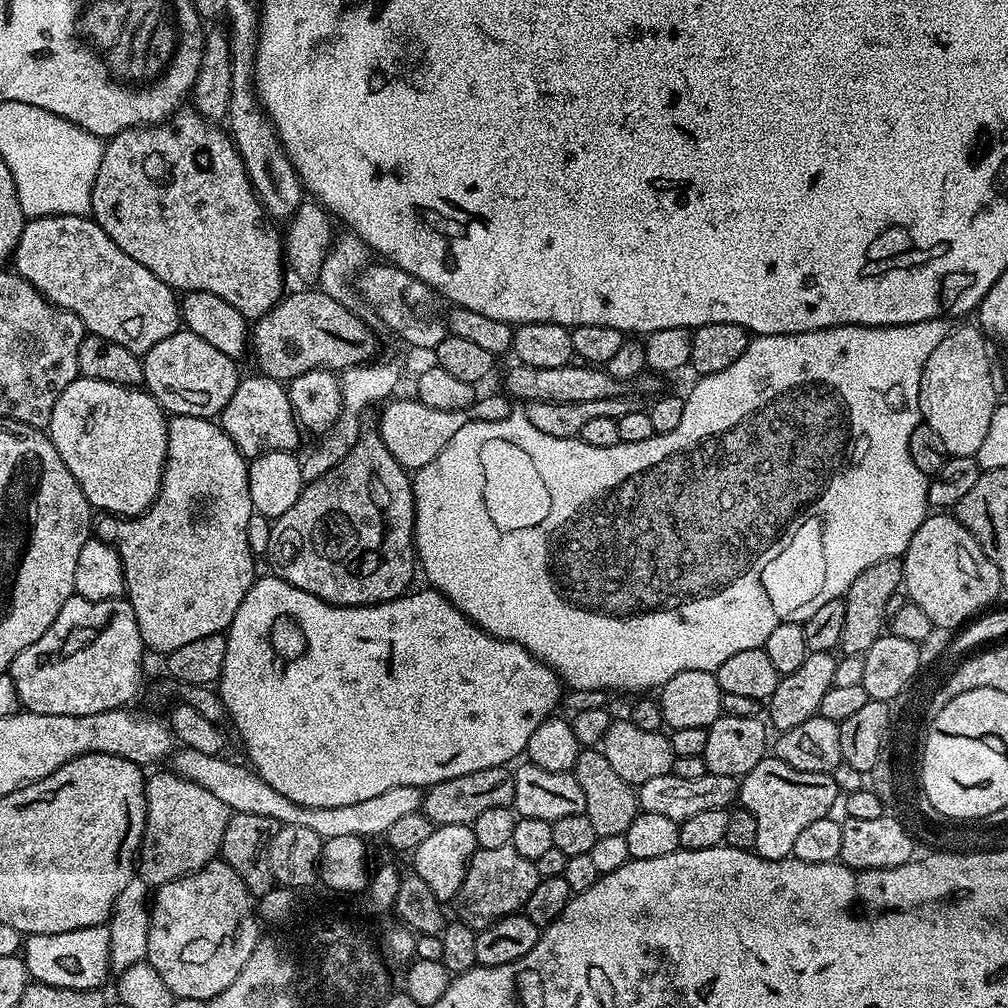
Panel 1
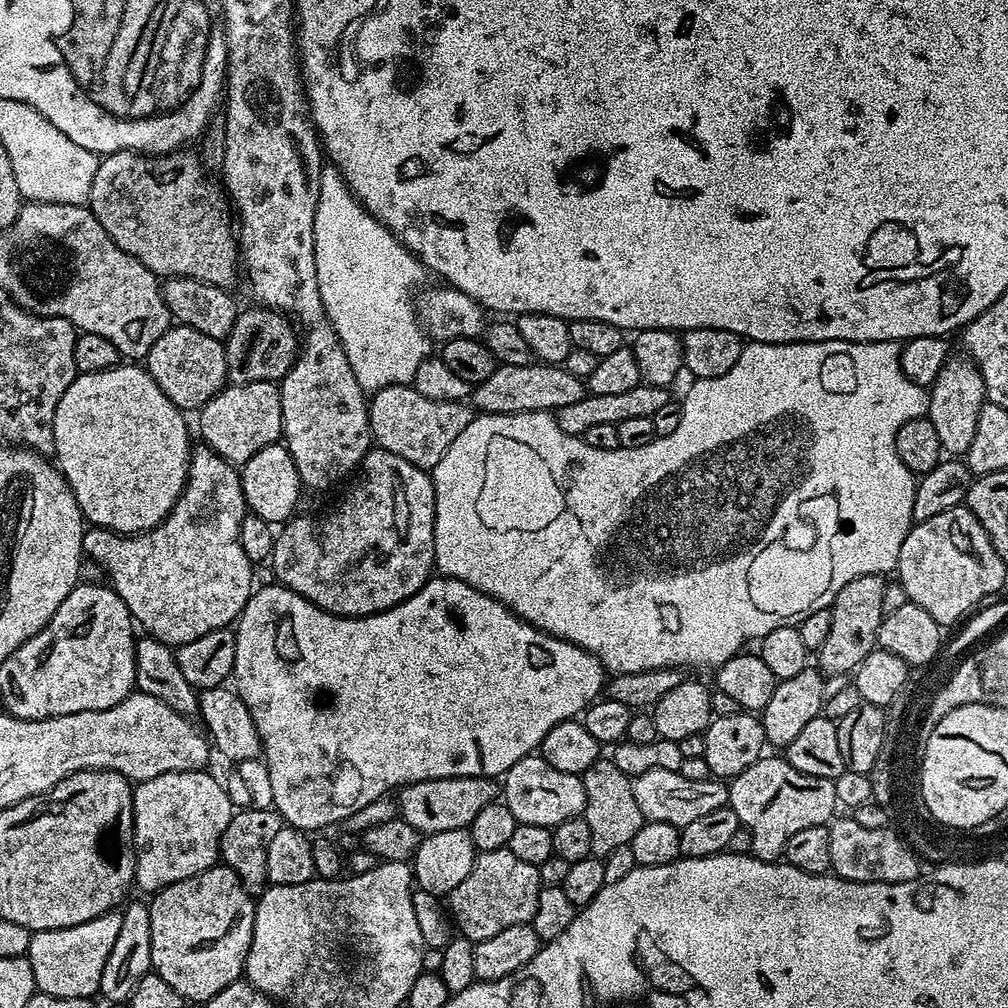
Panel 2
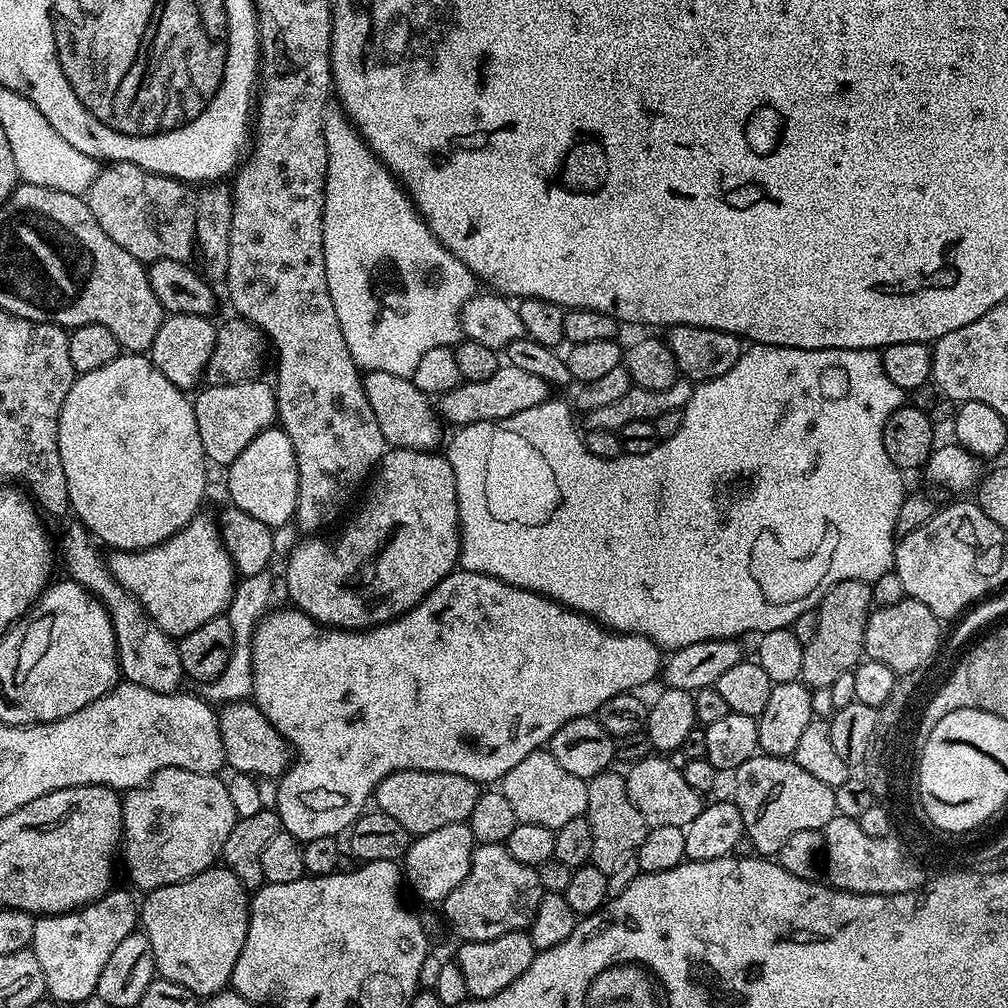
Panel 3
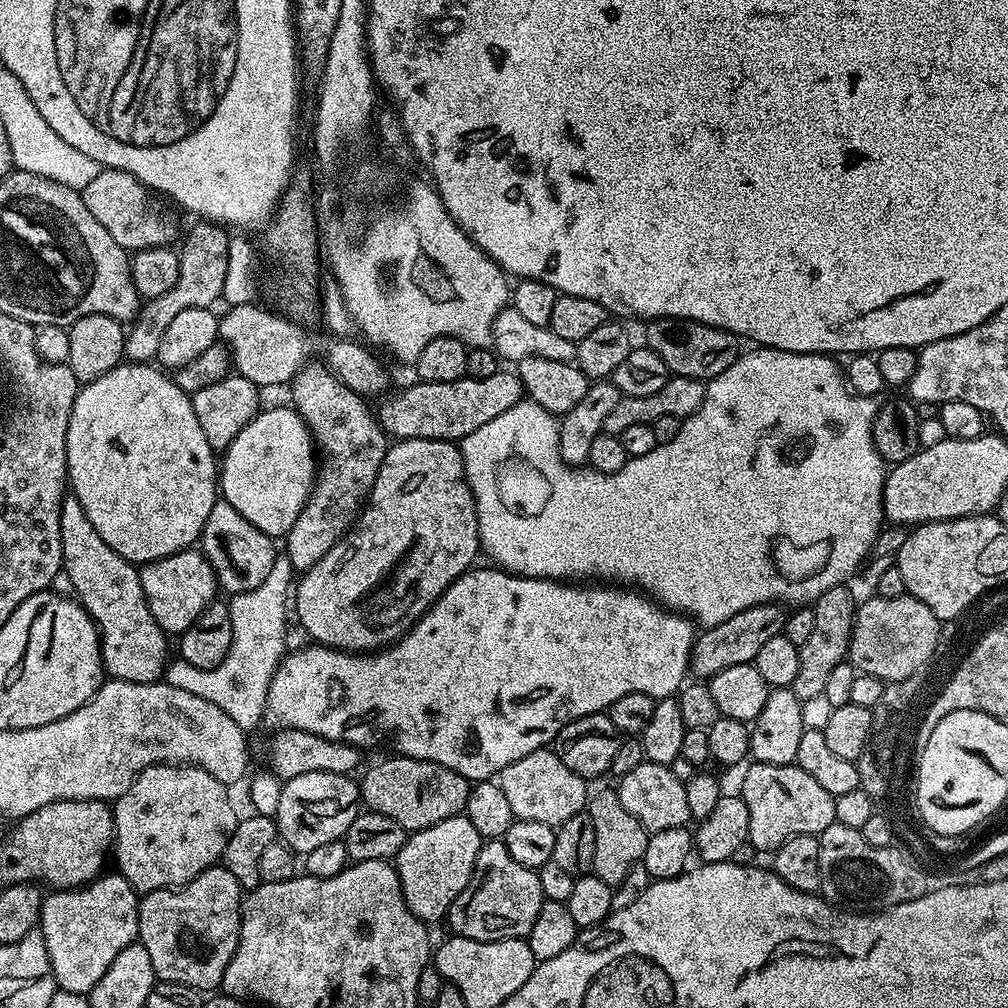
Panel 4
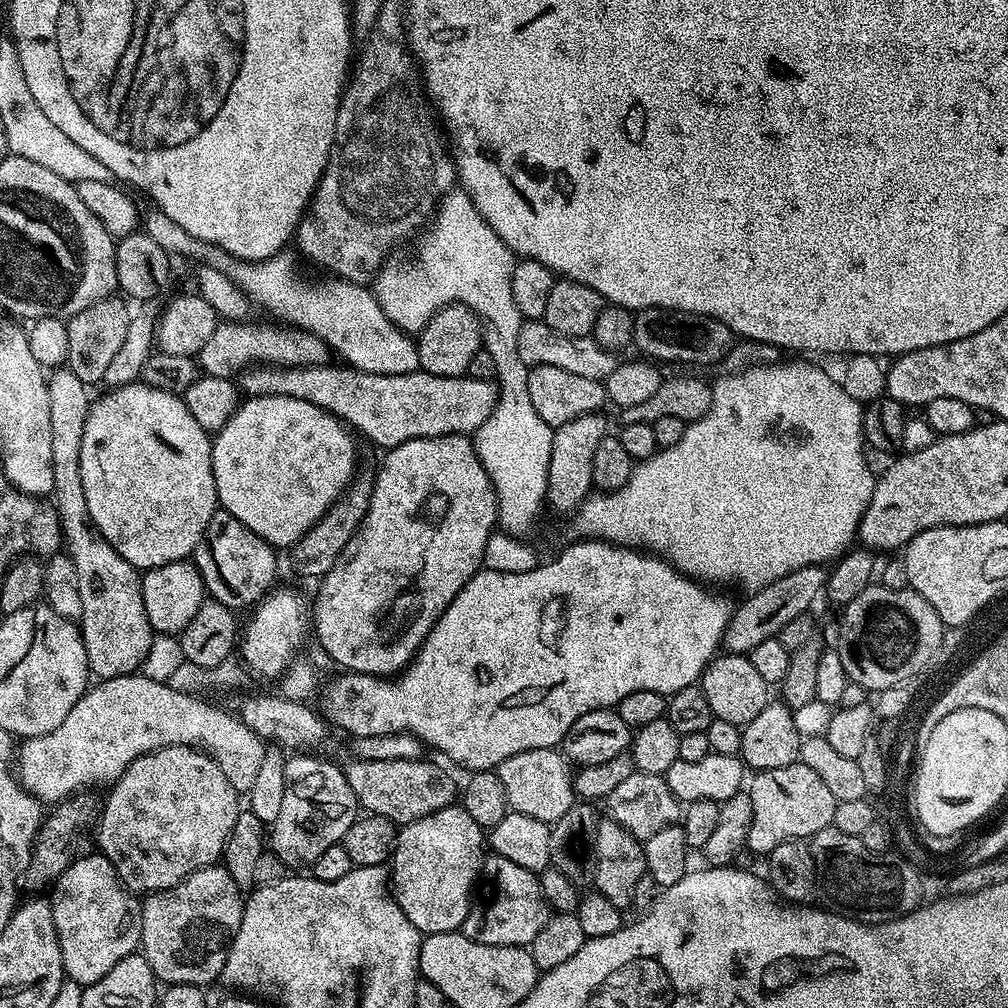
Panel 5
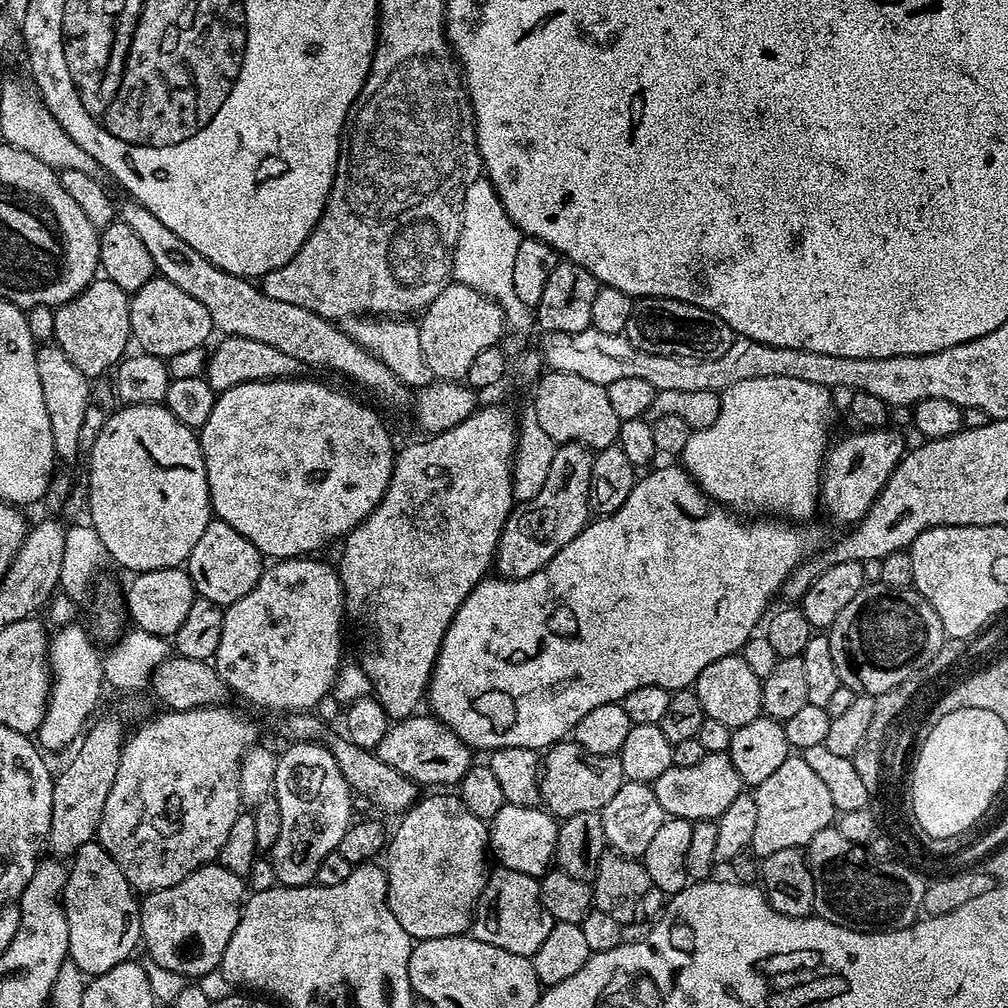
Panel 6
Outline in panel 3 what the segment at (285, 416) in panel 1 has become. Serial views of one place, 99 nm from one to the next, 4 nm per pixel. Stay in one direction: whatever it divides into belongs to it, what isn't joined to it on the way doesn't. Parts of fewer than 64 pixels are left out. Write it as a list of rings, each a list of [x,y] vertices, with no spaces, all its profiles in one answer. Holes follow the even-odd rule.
[[[264,378],[213,388],[204,386],[196,394],[192,400],[194,422],[198,422],[198,438],[202,438],[205,457],[213,465],[232,464],[234,458],[238,458],[238,454],[242,454],[242,450],[246,450],[246,446],[250,446],[250,442],[258,438],[258,434],[277,423],[276,394],[273,385],[269,381],[267,384]]]

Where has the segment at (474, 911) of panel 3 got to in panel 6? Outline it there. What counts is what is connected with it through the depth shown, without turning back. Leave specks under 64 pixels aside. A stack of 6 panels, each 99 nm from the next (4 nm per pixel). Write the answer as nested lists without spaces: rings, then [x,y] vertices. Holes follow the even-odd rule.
[[[496,866],[489,871],[482,894],[476,899],[470,935],[478,942],[490,942],[490,946],[510,950],[510,954],[531,958],[549,936],[553,923],[546,906],[542,906],[539,879]]]

